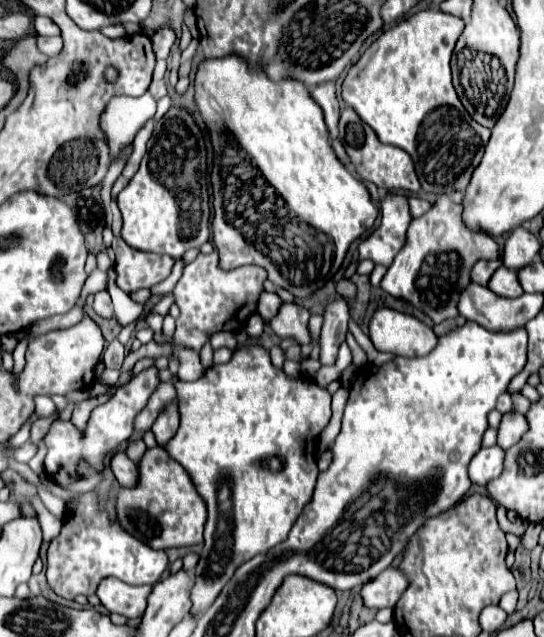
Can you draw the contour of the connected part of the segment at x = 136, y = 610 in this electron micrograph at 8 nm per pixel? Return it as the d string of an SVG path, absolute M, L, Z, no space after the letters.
M115 577L103 579L97 589L97 597L105 605L105 609L109 613L123 615L129 621L143 615L149 593L151 585L127 585Z

